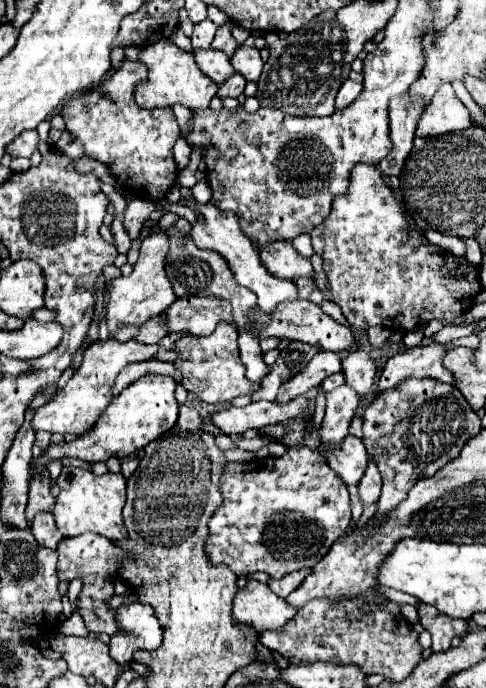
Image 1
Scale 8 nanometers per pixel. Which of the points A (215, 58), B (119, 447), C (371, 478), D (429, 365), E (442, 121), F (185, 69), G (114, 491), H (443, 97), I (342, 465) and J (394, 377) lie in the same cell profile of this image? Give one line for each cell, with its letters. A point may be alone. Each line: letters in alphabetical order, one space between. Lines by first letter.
A
B
C
D J
E H
F
G
I

